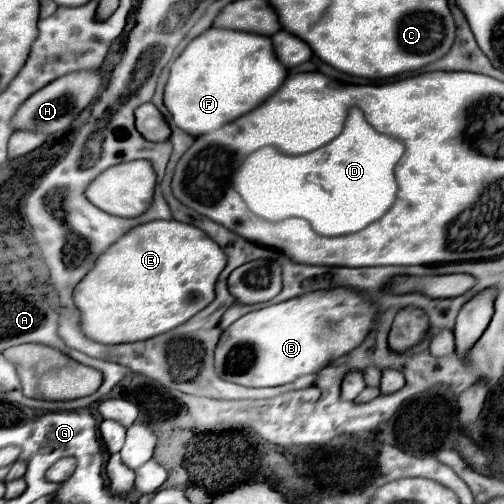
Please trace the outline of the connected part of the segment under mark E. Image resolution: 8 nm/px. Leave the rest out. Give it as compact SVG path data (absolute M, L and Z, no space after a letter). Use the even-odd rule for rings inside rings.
M153 220L131 228L103 252L91 272L75 286L73 302L81 312L83 334L101 344L139 342L177 328L209 306L215 298L215 282L227 264L227 256L203 230L177 220Z

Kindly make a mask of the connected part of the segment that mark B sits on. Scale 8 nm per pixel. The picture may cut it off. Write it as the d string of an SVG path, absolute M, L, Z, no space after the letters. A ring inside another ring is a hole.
M333 288L333 290L319 290L305 296L297 296L293 300L285 300L281 304L265 306L261 310L249 312L237 322L233 322L223 334L215 348L215 372L229 382L241 386L281 386L293 382L299 376L315 374L325 368L337 356L347 354L349 350L357 348L359 342L367 336L373 328L375 308L367 302L361 294L349 288Z

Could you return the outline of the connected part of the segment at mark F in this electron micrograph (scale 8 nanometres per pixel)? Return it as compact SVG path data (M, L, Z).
M209 28L191 40L181 56L171 64L163 104L177 128L191 136L201 136L257 108L273 92L277 92L285 74L287 70L273 56L269 36Z

